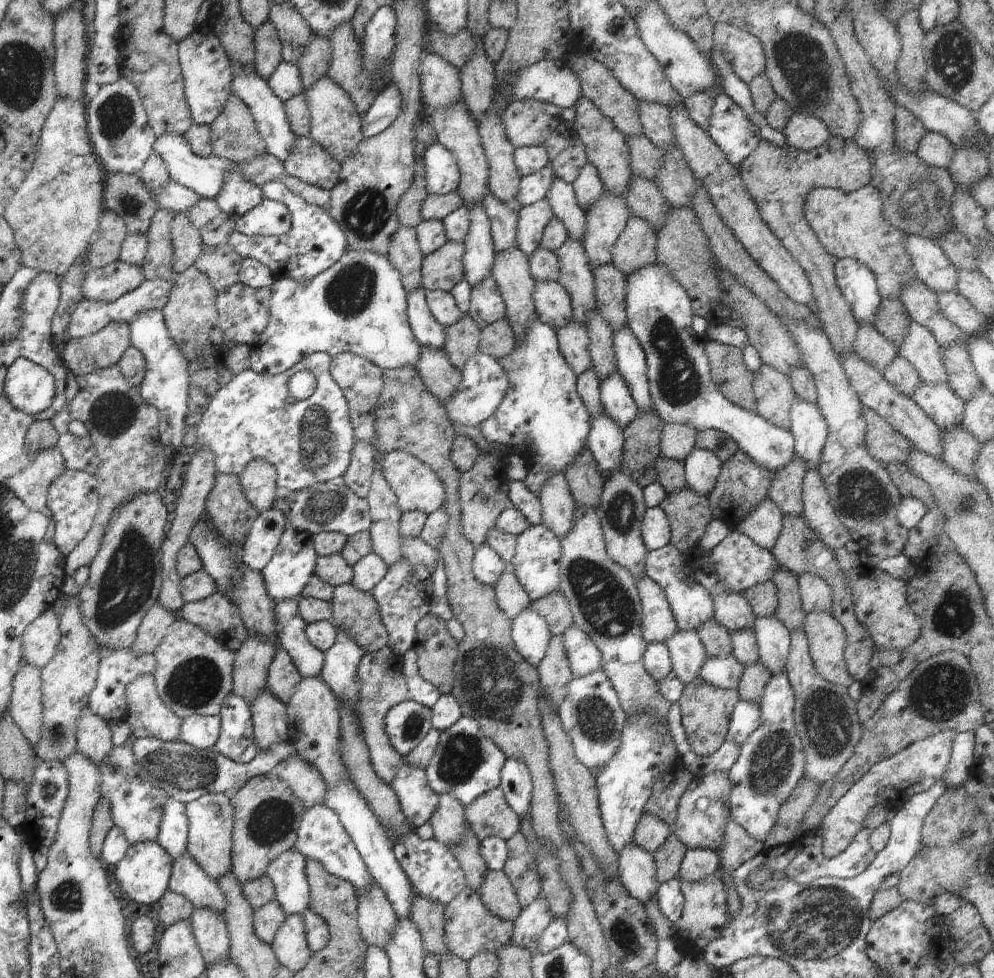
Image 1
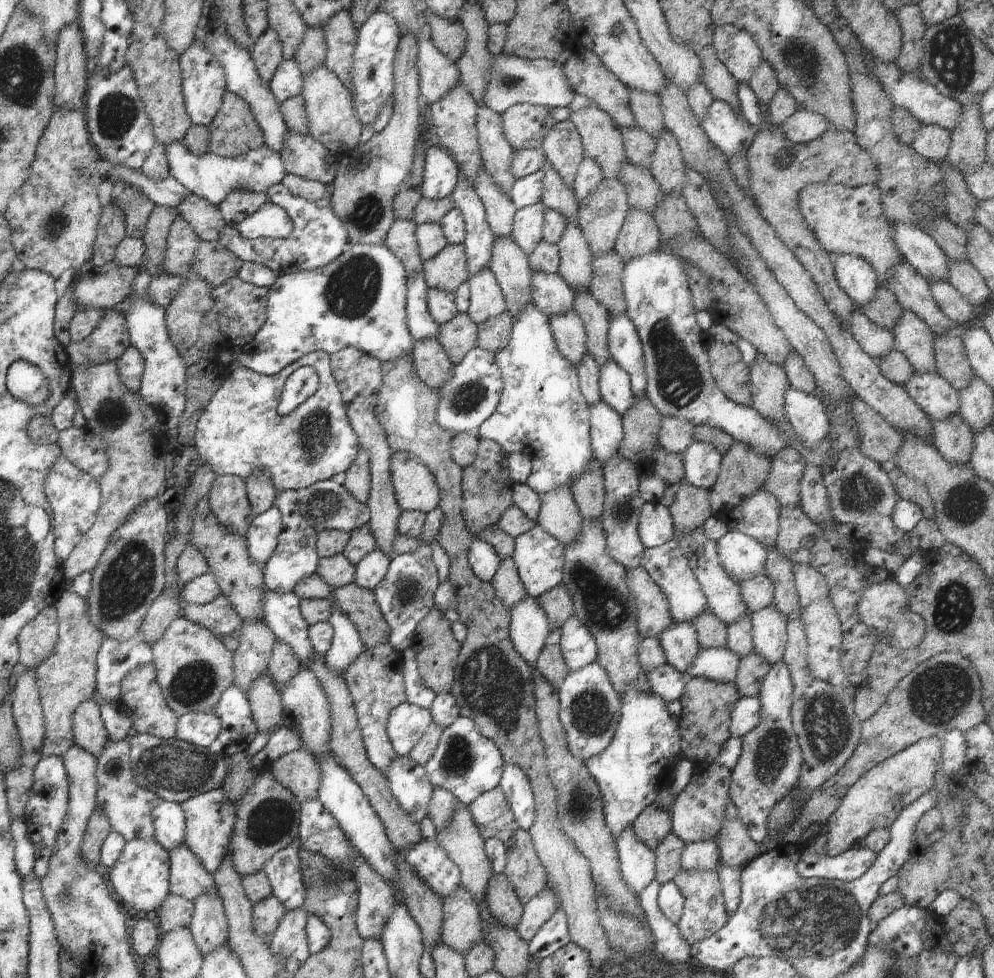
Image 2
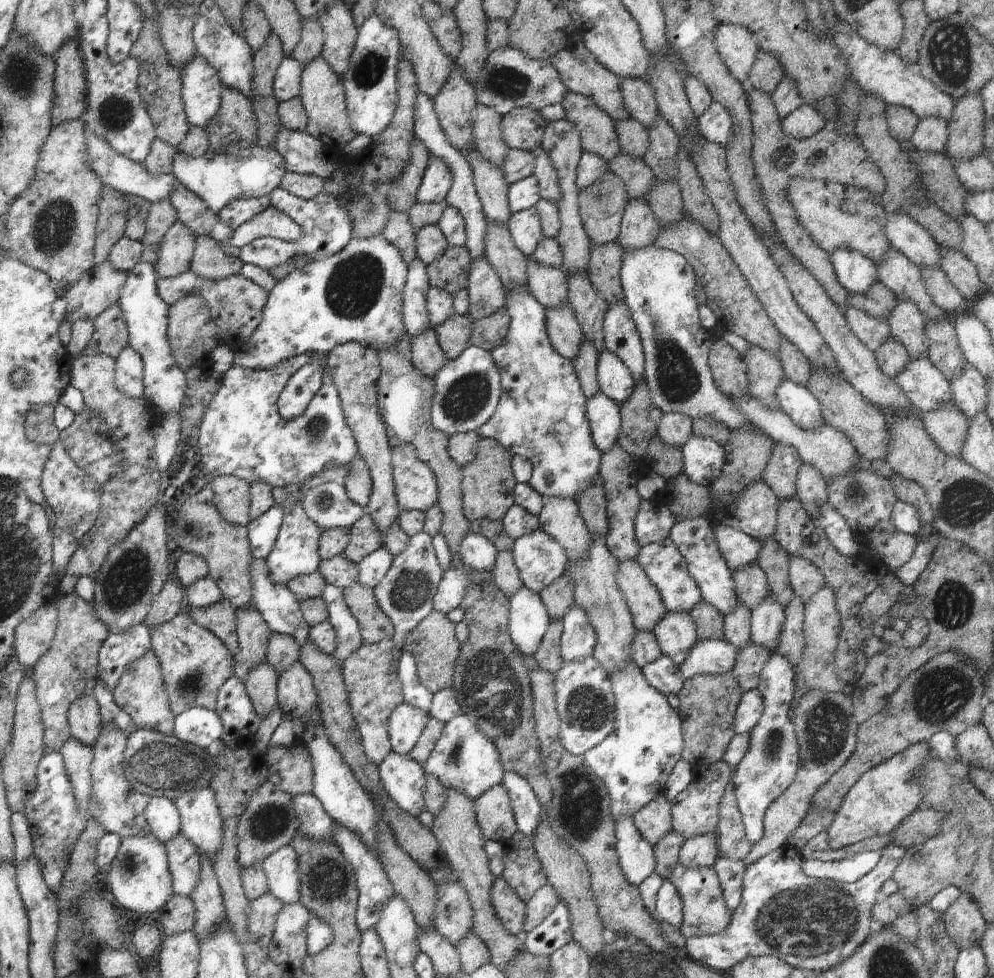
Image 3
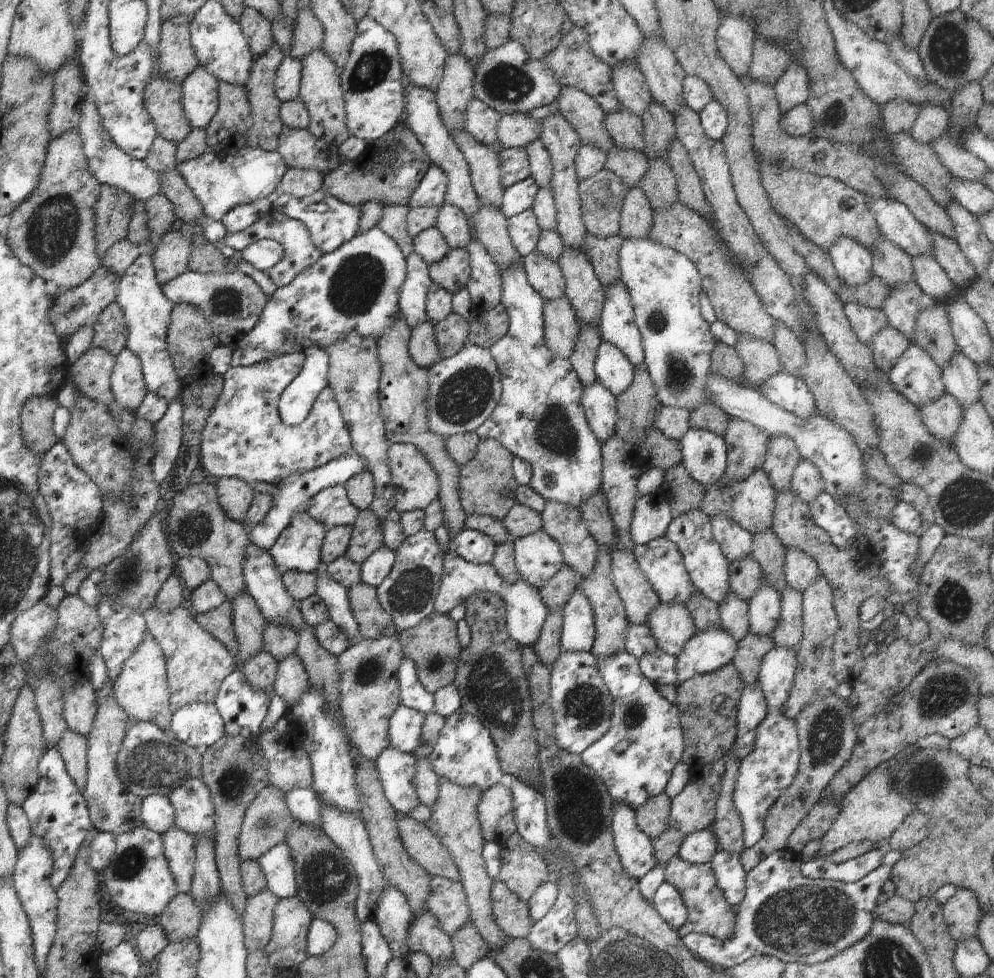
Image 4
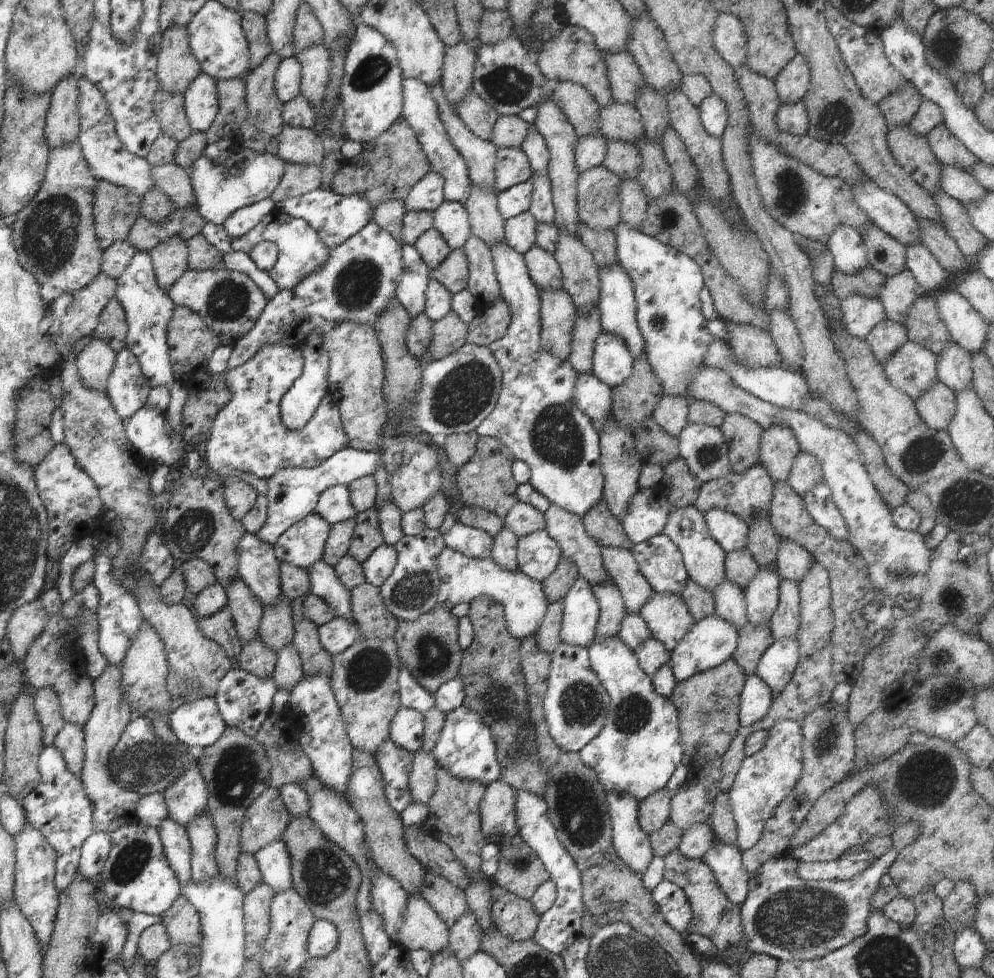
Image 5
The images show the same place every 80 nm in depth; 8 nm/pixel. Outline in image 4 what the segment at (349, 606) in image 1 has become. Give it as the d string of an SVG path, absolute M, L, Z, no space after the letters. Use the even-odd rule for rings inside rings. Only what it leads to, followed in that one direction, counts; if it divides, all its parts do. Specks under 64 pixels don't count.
M360 582L347 591L350 608L359 624L362 638L376 640L380 637L398 635L392 617L380 606L373 586Z

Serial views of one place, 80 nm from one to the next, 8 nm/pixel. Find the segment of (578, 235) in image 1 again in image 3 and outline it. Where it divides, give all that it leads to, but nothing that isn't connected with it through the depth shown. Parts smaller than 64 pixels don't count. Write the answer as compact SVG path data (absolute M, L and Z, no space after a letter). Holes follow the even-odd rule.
M541 146L531 153L535 156L533 175L537 178L540 196L557 206L561 199L561 192L559 178L550 157L542 150Z

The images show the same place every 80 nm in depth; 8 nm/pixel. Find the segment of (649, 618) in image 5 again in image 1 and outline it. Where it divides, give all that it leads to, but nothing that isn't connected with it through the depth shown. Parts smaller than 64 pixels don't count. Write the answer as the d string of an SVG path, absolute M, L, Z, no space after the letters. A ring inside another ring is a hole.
M679 630L664 644L669 650L674 674L684 684L690 684L699 677L700 669L709 656L696 631Z

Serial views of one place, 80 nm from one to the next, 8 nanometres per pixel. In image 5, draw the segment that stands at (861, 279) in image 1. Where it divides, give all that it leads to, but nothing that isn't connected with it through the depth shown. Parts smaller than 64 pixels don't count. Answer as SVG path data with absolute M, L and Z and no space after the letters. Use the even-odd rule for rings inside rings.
M840 225L830 235L828 250L832 253L836 270L853 275L870 266L861 234L851 226Z

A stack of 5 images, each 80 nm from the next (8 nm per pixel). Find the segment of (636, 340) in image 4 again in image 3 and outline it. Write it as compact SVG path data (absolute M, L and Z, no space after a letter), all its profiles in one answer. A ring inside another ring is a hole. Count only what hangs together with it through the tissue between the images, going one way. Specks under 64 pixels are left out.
M625 302L609 306L603 320L604 346L628 367L636 386L645 378L645 354L631 316Z

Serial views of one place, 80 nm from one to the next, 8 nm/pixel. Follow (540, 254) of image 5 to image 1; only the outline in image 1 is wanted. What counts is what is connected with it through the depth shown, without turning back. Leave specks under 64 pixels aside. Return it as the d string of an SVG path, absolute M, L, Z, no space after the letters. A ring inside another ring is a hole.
M557 281L535 283L532 295L538 320L555 331L573 320L573 308L568 291Z

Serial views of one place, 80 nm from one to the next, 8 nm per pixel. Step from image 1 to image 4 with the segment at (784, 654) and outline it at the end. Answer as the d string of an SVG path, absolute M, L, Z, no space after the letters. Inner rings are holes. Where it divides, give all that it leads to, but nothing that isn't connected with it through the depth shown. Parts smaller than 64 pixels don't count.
M765 581L749 600L749 632L759 637L770 637L781 615L781 596Z

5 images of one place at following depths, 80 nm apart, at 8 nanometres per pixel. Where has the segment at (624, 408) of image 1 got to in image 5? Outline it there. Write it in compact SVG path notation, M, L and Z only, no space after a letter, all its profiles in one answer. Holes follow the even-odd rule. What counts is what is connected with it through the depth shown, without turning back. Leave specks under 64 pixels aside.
M603 331L596 337L592 374L611 389L619 387L633 374L635 360L629 348L612 333Z

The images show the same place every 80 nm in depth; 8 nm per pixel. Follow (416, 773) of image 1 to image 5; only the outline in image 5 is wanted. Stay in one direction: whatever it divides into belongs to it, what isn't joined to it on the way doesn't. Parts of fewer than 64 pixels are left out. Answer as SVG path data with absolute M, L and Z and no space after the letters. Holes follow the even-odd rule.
M388 740L380 745L374 756L383 778L386 800L396 812L401 813L414 803L409 789L413 753Z

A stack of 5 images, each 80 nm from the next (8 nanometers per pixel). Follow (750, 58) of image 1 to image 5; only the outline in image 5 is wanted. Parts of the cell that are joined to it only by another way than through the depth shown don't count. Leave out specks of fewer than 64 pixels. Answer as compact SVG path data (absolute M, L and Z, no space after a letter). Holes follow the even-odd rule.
M719 13L713 30L713 45L733 70L747 64L745 28L732 13Z

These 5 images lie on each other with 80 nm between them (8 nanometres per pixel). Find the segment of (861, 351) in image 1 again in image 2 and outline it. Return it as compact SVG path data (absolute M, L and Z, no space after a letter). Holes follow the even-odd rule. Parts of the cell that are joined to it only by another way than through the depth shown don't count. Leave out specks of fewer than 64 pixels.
M858 310L853 312L849 330L860 348L875 360L883 359L895 348L893 333L888 329L878 328Z

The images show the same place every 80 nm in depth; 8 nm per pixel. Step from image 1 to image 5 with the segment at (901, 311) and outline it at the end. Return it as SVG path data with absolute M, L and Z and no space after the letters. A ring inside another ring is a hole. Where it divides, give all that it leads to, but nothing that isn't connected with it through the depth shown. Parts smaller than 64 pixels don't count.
M871 266L853 275L847 275L835 270L831 278L830 287L840 301L850 295L858 295L867 299L879 299L885 278L882 273L874 270Z

